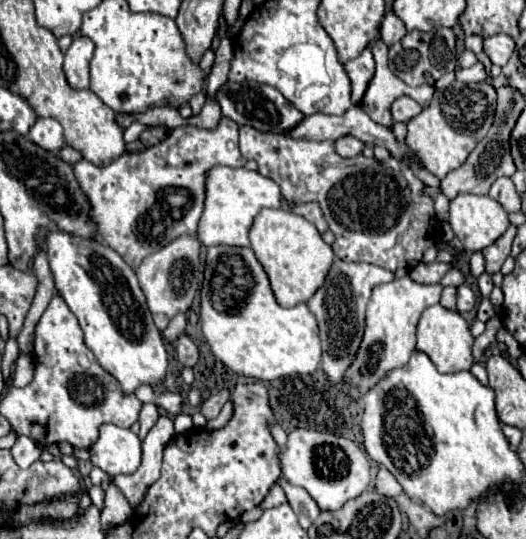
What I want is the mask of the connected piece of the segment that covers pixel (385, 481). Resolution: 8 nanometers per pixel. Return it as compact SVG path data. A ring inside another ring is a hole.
M380 468L378 474L382 474L382 476L378 476L378 482L376 482L376 486L374 486L374 492L386 494L386 496L398 496L398 494L402 492L402 486L396 482L396 478L392 478L392 476L388 474L386 468Z

